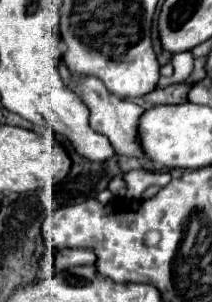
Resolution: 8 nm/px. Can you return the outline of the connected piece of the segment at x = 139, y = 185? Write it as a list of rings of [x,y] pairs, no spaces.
[[[143,168],[127,172],[123,178],[127,182],[127,198],[129,200],[139,200],[141,194],[143,194],[143,190],[147,186],[151,186],[151,184],[157,184],[157,186],[163,188],[171,180],[171,176],[167,172],[163,172],[163,174],[157,172],[155,174],[153,170],[143,170]]]

